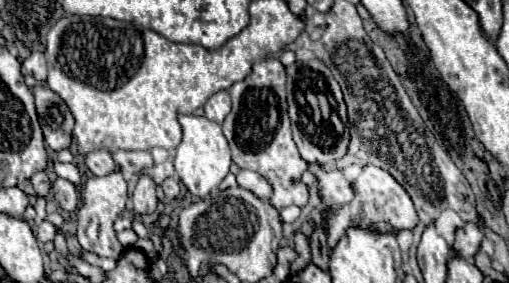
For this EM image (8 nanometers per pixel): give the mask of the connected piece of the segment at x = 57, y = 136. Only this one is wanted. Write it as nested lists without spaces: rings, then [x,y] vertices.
[[[35,86],[35,106],[41,122],[45,142],[55,150],[67,150],[73,142],[73,114],[67,104],[45,86]]]

